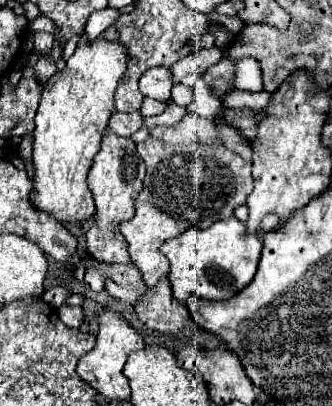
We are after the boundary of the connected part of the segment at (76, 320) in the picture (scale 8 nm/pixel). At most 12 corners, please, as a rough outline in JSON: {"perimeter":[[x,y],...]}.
{"perimeter":[[62,305],[60,321],[66,327],[82,325],[82,307]]}

